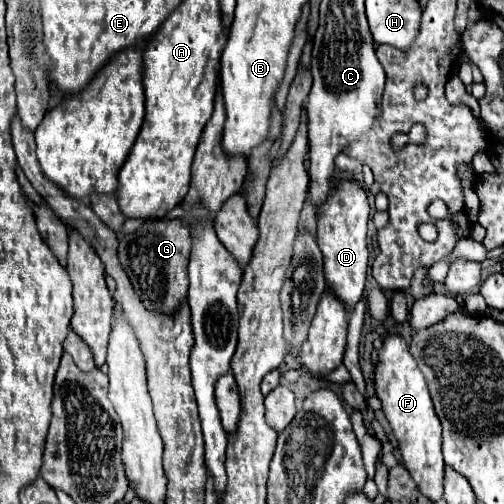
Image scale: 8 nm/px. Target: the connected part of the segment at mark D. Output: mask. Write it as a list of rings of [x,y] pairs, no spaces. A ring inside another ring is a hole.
[[[355,180],[341,182],[329,196],[325,206],[321,206],[321,216],[317,220],[317,244],[325,258],[325,280],[329,292],[345,306],[347,314],[353,314],[353,306],[361,300],[367,274],[367,220],[369,202],[367,192]]]

